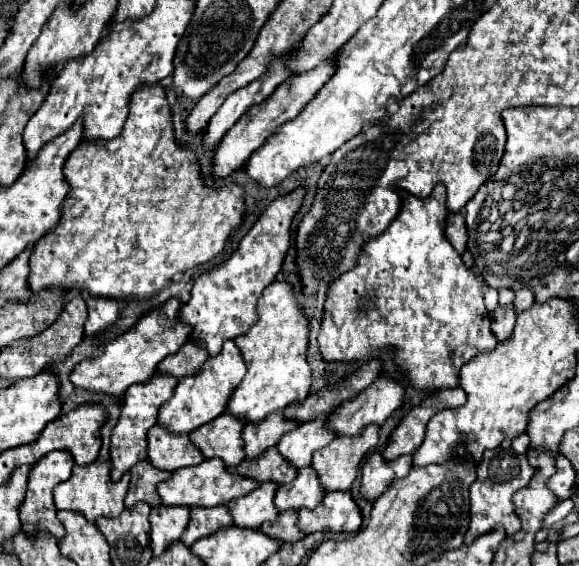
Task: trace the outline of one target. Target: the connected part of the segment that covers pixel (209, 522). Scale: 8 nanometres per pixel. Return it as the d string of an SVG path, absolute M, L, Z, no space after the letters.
M219 504L219 508L191 508L191 520L181 536L181 542L191 546L195 540L209 536L229 524L233 524L233 520L225 504Z

